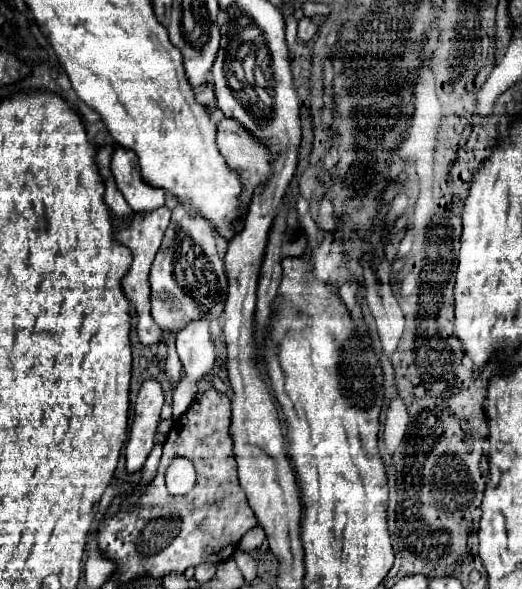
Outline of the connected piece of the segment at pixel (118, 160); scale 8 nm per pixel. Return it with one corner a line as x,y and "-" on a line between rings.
117,148
111,160
111,172
117,182
117,188
125,196
127,204
135,212
147,212
161,208
165,204
165,192
159,188
151,188
141,180
139,174
139,158
133,150

